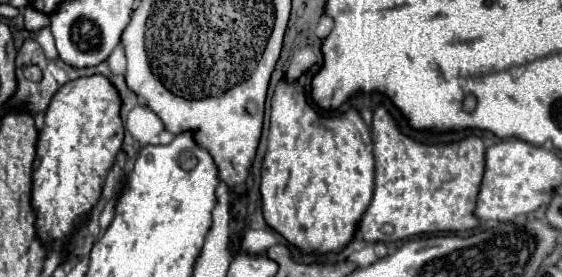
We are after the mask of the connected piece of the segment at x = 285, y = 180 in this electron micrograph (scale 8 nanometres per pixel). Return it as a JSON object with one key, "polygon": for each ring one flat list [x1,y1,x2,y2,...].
{"polygon":[[283,77,271,101,269,145,261,177,261,201,267,225,305,253,337,253,353,239,371,197,373,143,371,131,359,111,351,107,341,115,323,117,307,103,303,85]]}

